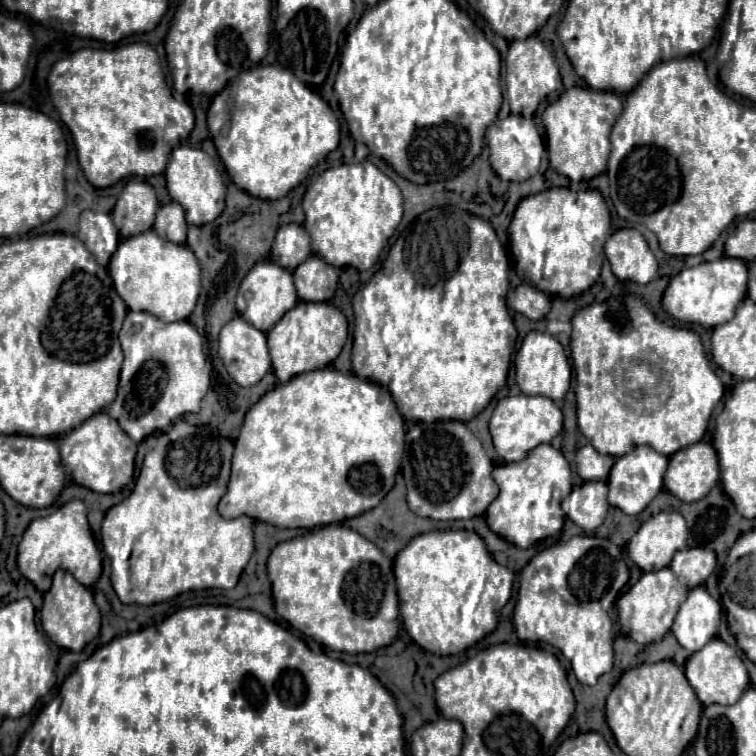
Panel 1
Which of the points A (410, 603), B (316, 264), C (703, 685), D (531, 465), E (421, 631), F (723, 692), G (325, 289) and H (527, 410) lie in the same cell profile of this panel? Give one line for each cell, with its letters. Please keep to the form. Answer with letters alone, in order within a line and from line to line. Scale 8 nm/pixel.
A E
B G
C F
D
H

